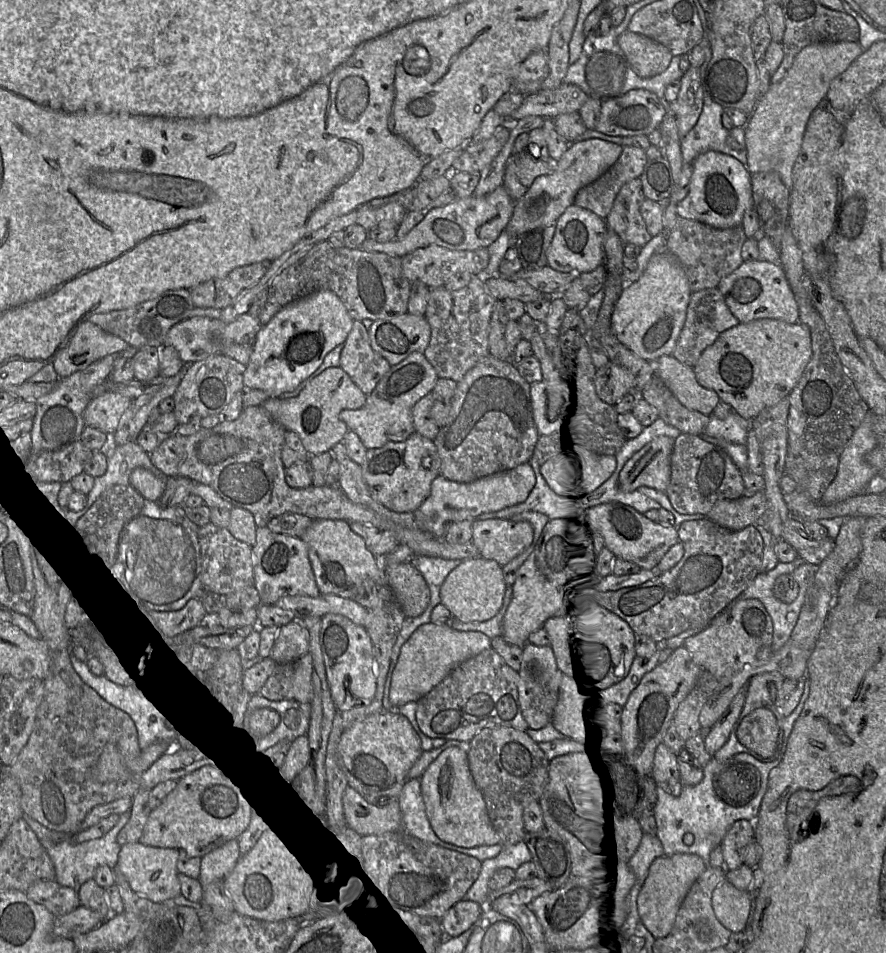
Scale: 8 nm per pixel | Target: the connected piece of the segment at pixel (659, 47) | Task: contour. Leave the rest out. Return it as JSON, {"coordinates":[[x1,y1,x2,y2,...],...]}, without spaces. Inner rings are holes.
{"coordinates":[[628,29,619,35,617,41,631,68,641,78,663,73,673,57,661,43]]}

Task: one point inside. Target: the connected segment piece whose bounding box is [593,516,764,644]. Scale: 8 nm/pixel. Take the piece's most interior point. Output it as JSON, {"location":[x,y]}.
{"location":[718,564]}

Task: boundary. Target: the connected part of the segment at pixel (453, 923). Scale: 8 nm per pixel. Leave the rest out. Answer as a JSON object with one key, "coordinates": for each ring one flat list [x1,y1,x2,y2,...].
{"coordinates":[[462,899,452,906,440,918,444,933,449,937,457,937,468,930,481,916,485,904]]}

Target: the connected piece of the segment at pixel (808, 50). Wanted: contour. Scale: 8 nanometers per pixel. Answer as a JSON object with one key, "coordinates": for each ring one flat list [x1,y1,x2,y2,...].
{"coordinates":[[858,41,817,42,804,47,795,57,785,77,759,98,745,126,748,171,775,172,789,189,793,166,800,153,807,122,826,96,831,82,857,59,864,49]]}

